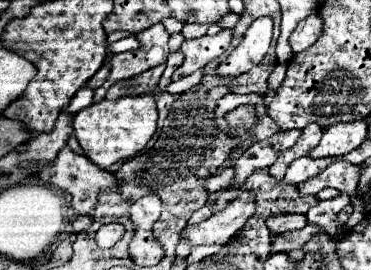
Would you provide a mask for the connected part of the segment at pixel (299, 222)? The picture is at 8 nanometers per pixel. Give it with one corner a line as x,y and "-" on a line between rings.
277,215
277,217
269,217
267,227
271,231
271,235
281,235
287,231
295,231
295,229
303,229
307,225
307,217
305,215

